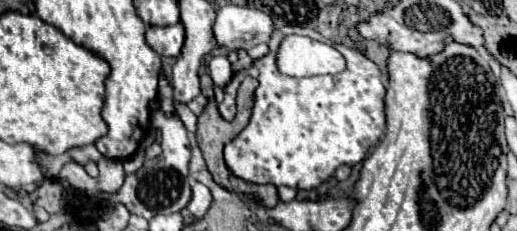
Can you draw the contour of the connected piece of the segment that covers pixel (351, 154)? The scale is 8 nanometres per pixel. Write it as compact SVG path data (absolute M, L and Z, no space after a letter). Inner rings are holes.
M275 29L273 39L271 39L271 51L265 57L253 61L253 65L249 69L235 73L233 79L225 85L225 99L219 105L219 113L223 119L233 119L235 97L237 97L237 89L239 89L241 81L247 75L251 75L259 83L253 93L253 113L251 113L247 127L225 145L225 163L235 177L239 177L247 183L257 183L257 185L271 183L275 187L287 185L297 191L315 189L323 181L327 181L339 165L361 163L365 159L367 151L381 139L381 135L385 131L385 85L383 85L379 67L373 61L369 61L363 53L359 53L351 47L345 47L345 45L337 47L347 61L347 67L343 73L317 75L317 77L305 77L305 79L283 75L277 69L275 55L285 37L287 37L287 33L283 29ZM257 141L259 141L259 145L263 145L263 153L257 151Z

